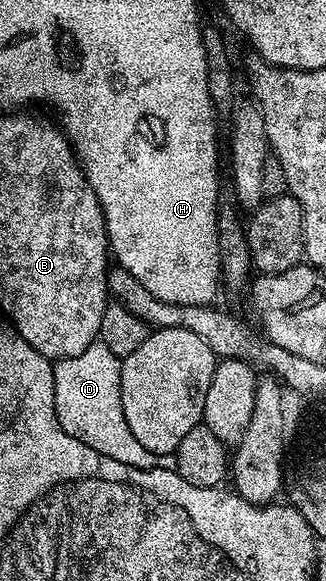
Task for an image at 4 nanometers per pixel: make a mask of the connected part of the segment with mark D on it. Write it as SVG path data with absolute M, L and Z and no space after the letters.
M95 341L76 357L59 359L54 363L54 412L64 429L76 441L84 441L96 453L104 453L104 457L112 457L112 461L120 461L120 465L132 465L132 469L168 469L176 471L176 457L172 455L157 455L152 449L144 449L132 429L128 429L128 421L124 421L124 405L120 401L120 377L122 376L122 360L108 349L101 341Z

